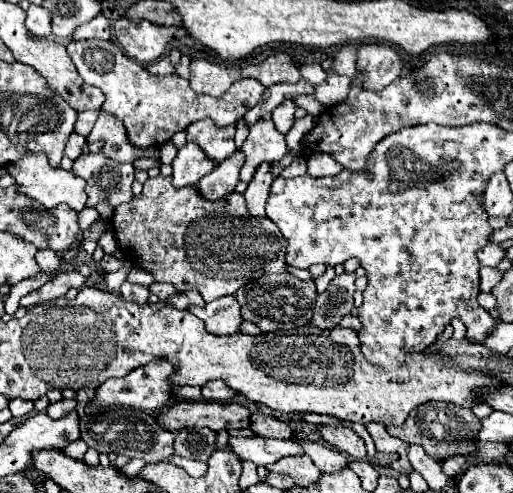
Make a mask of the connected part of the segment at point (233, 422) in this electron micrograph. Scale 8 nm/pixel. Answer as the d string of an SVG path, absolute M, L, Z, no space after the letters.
M174 402L164 412L156 412L154 418L162 428L168 432L184 430L184 428L210 428L230 430L230 428L248 428L250 426L250 412L242 404L236 402Z

